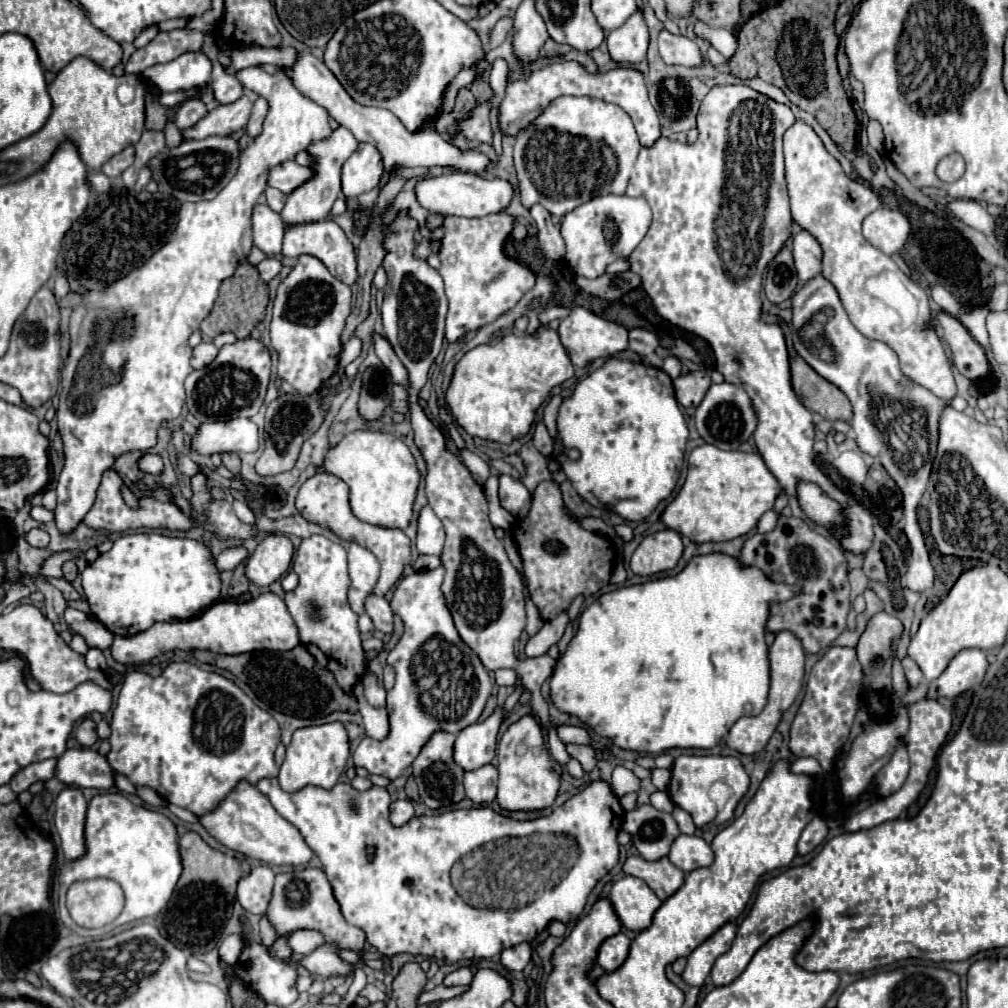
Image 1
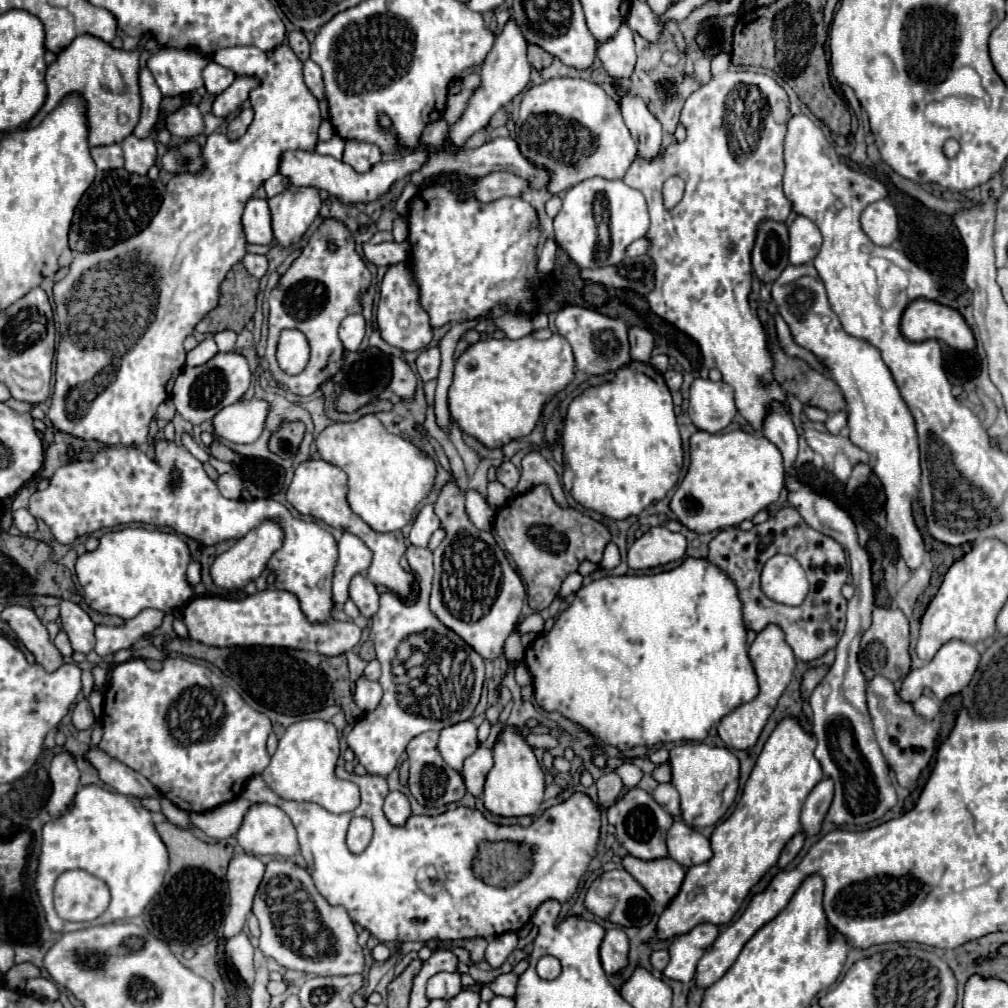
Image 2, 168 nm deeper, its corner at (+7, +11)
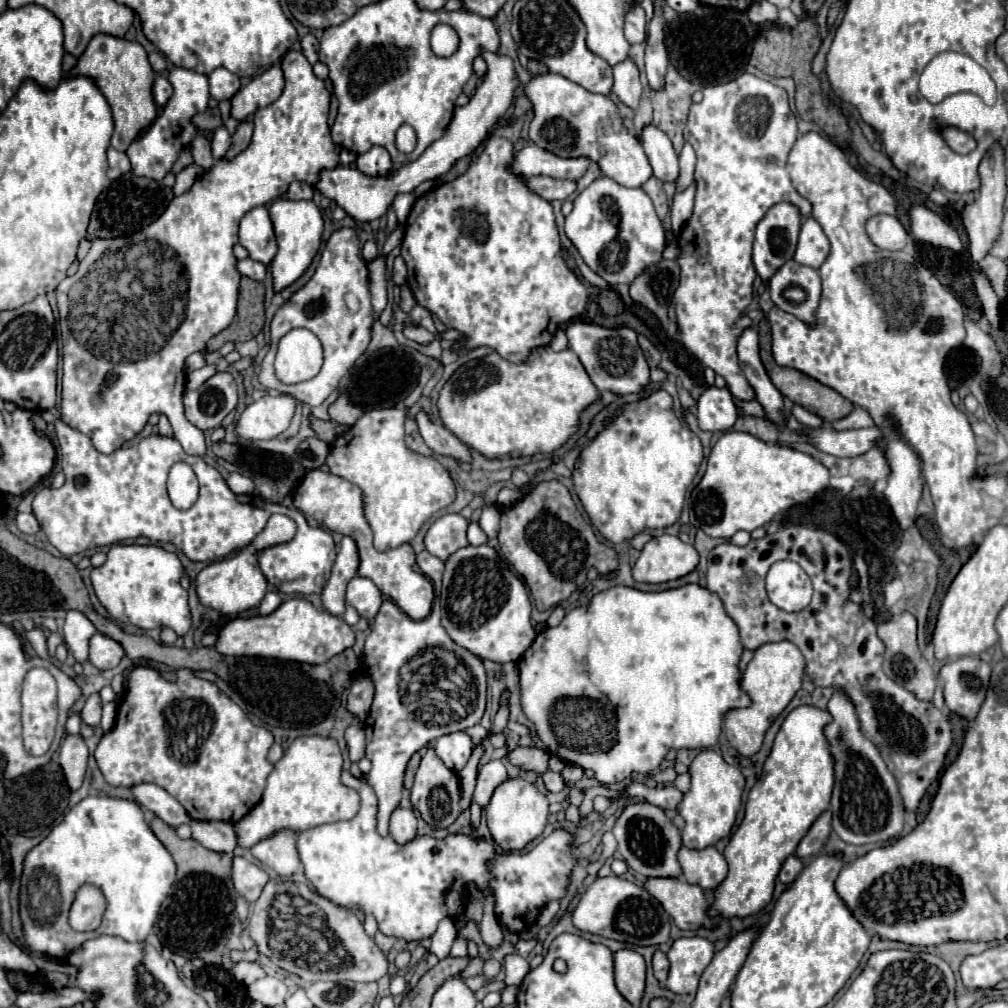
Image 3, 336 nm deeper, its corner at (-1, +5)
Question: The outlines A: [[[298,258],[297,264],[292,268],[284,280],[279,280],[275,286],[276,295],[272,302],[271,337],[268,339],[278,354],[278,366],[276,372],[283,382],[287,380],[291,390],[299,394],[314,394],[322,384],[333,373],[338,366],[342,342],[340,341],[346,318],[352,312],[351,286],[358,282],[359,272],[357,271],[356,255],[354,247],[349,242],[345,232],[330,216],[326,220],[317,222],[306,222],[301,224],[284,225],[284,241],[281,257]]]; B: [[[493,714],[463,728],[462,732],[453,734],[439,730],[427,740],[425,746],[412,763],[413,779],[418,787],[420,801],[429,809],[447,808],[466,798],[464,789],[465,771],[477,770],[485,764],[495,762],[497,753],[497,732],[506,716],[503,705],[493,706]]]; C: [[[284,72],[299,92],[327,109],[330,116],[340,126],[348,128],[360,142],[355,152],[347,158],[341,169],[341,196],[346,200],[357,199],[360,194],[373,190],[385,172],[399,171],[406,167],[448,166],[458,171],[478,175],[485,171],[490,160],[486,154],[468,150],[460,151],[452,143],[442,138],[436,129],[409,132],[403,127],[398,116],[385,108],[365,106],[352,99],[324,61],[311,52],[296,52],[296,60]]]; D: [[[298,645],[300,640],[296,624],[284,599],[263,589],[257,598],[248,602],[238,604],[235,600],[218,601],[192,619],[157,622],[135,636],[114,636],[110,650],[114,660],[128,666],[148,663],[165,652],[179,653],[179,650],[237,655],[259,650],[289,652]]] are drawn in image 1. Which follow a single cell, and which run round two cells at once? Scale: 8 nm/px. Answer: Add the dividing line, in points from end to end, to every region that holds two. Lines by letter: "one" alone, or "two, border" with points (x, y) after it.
A: two, border (297, 257), (302, 253), (314, 255), (333, 275), (350, 286)
B: two, border (458, 734), (454, 740), (452, 755), (454, 761), (465, 770)
C: two, border (360, 142), (372, 143), (376, 147), (382, 156), (382, 167), (385, 171)
D: one

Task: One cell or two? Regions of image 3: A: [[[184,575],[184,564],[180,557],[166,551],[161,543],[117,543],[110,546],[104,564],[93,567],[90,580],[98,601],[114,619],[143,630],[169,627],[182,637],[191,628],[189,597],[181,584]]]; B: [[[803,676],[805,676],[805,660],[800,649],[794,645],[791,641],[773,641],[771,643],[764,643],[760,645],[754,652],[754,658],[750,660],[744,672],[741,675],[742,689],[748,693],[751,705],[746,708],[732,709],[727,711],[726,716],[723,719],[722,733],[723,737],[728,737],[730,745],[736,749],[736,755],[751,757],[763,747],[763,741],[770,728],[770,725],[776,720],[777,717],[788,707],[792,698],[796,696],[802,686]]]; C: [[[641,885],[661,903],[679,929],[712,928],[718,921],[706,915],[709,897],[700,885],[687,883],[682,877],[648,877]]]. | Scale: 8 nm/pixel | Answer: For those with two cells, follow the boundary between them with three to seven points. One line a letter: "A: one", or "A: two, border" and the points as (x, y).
A: one
B: one
C: one

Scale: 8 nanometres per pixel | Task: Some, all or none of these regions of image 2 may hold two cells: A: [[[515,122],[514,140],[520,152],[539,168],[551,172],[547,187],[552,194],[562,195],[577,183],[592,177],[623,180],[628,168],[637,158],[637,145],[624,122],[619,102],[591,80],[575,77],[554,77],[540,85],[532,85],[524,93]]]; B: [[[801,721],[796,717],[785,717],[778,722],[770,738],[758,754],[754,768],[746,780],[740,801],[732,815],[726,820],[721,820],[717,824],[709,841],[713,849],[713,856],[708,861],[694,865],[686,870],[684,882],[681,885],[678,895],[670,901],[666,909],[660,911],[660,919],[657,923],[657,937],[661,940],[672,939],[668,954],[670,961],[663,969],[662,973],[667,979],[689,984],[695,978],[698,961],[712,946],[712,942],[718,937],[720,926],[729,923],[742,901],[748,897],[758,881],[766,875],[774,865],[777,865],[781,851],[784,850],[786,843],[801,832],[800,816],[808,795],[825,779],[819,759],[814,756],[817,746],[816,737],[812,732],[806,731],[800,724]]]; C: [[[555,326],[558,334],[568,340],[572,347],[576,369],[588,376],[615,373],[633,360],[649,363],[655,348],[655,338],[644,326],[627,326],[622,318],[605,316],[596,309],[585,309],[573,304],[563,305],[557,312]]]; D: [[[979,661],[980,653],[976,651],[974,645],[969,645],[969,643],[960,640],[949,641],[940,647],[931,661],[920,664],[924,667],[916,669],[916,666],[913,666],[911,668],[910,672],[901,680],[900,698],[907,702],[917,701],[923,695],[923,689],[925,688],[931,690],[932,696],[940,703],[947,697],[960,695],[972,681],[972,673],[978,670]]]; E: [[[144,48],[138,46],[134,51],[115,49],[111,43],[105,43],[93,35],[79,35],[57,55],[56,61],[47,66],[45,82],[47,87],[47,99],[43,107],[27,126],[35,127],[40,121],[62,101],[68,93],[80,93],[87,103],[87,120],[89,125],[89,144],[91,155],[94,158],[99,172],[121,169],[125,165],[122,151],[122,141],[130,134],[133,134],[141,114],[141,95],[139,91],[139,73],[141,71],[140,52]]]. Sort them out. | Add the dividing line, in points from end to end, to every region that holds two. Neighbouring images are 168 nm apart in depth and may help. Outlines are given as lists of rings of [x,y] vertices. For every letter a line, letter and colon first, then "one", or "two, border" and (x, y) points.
A: one
B: two, border (719, 927), (711, 922), (700, 923), (688, 932), (678, 934), (672, 939)
C: two, border (629, 326), (628, 345), (632, 360)
D: one
E: two, border (120, 144), (101, 144), (91, 148)

